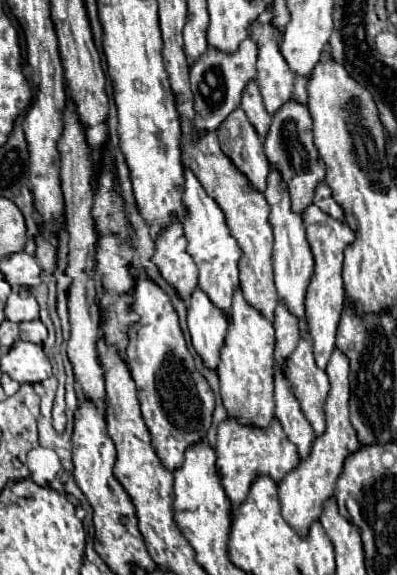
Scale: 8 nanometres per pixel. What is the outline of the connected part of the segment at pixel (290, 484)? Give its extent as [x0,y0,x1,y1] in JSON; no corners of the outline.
[279,348,359,538]

